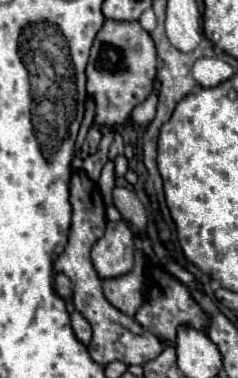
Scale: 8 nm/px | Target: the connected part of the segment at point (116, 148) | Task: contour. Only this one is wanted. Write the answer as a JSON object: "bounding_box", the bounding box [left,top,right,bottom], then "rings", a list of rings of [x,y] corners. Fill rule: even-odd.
{"bounding_box":[108,132,125,160],"rings":[[[115,132],[113,143],[109,149],[108,158],[114,160],[118,155],[123,154],[125,143],[122,135],[119,132]]]}

